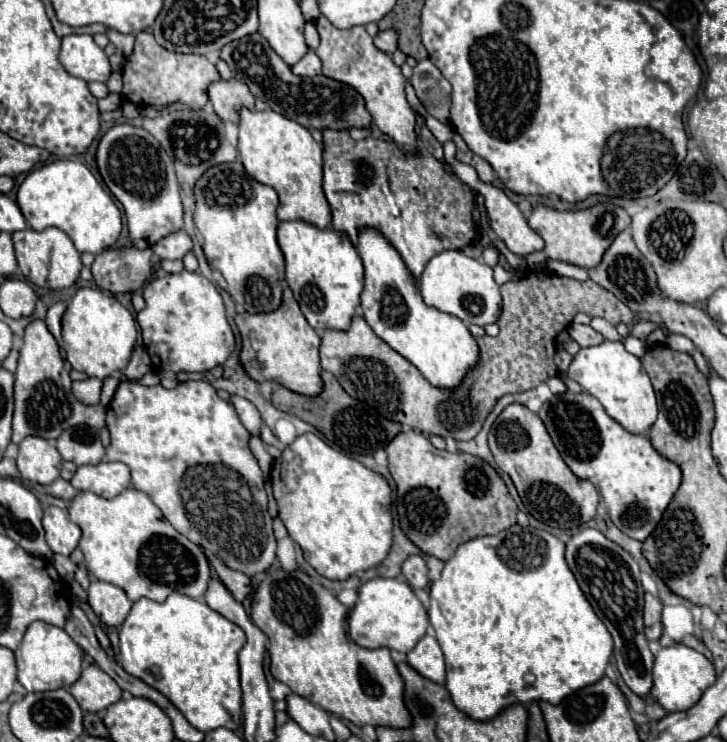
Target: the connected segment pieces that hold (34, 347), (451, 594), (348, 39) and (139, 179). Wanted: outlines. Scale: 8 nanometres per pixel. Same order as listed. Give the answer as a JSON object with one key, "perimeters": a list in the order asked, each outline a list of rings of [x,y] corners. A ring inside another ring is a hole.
{"perimeters":[[[[34,319],[24,333],[24,345],[20,349],[18,369],[16,369],[16,383],[14,383],[14,421],[12,421],[12,443],[20,443],[28,435],[36,435],[48,441],[54,441],[66,431],[68,427],[76,425],[90,425],[96,429],[104,427],[106,419],[106,407],[96,405],[84,405],[80,403],[70,389],[70,375],[64,369],[64,361],[60,357],[60,349],[52,333],[48,331],[46,323],[42,319]]],[[[512,525],[506,531],[500,531],[498,535],[486,535],[486,537],[476,537],[470,539],[466,543],[462,543],[456,553],[446,561],[442,575],[438,581],[432,583],[430,587],[430,609],[428,609],[428,617],[430,623],[436,631],[436,639],[444,651],[446,657],[446,689],[452,695],[454,705],[464,711],[466,715],[470,715],[472,719],[478,721],[486,721],[496,717],[502,707],[510,705],[510,703],[530,703],[530,701],[548,701],[552,705],[560,703],[566,695],[570,695],[572,691],[592,685],[596,681],[600,681],[604,677],[604,669],[610,661],[614,643],[612,643],[612,635],[608,633],[608,629],[604,627],[602,619],[594,613],[592,605],[588,603],[586,595],[582,593],[576,577],[572,575],[572,571],[568,569],[568,563],[564,559],[564,541],[560,541],[558,537],[554,537],[552,533],[544,531],[544,529],[534,529],[534,527],[520,527],[520,525]]],[[[320,15],[314,21],[320,45],[316,49],[316,55],[322,59],[322,73],[330,79],[336,79],[340,83],[346,83],[354,87],[366,101],[366,107],[372,115],[372,121],[376,127],[390,135],[392,141],[404,147],[404,151],[414,153],[416,151],[416,115],[410,109],[406,101],[406,77],[400,73],[400,67],[394,65],[388,53],[374,47],[372,37],[366,33],[364,27],[352,27],[352,29],[336,29],[324,15]]],[[[128,123],[110,127],[98,143],[96,163],[106,187],[124,207],[128,233],[136,249],[148,249],[168,233],[182,229],[180,185],[174,175],[174,165],[168,153],[146,129]]]]}

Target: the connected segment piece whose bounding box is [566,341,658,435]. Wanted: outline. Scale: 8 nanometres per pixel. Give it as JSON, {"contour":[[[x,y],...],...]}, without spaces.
{"contour":[[[602,341],[600,345],[582,347],[570,363],[566,373],[570,379],[578,381],[580,387],[594,395],[606,409],[606,413],[616,419],[630,433],[648,433],[650,425],[656,421],[658,407],[652,383],[644,371],[638,357],[628,353],[620,341]]]}

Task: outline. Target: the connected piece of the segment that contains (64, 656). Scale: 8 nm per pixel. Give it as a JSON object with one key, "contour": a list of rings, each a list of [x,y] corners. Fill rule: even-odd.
{"contour":[[[34,621],[15,652],[17,679],[22,687],[32,691],[52,691],[60,687],[72,685],[82,671],[82,649],[74,643],[74,639],[60,627],[48,625],[44,621]]]}

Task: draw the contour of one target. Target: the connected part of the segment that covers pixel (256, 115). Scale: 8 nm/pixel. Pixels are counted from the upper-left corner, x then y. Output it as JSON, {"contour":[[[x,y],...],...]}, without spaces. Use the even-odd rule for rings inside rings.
{"contour":[[[242,107],[238,153],[248,175],[278,193],[280,221],[302,219],[320,229],[330,225],[330,205],[322,191],[322,145],[312,139],[306,127],[272,109],[250,111]]]}

